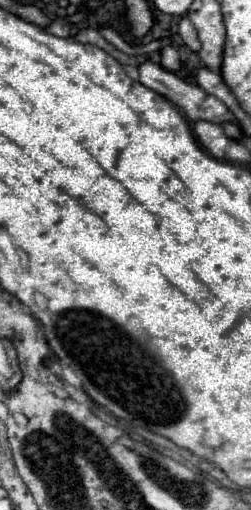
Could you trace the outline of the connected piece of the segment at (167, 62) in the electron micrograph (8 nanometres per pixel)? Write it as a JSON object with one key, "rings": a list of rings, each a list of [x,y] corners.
{"rings":[[[165,46],[161,50],[161,66],[171,70],[171,72],[179,72],[181,70],[181,60],[179,60],[179,52],[173,46]]]}

